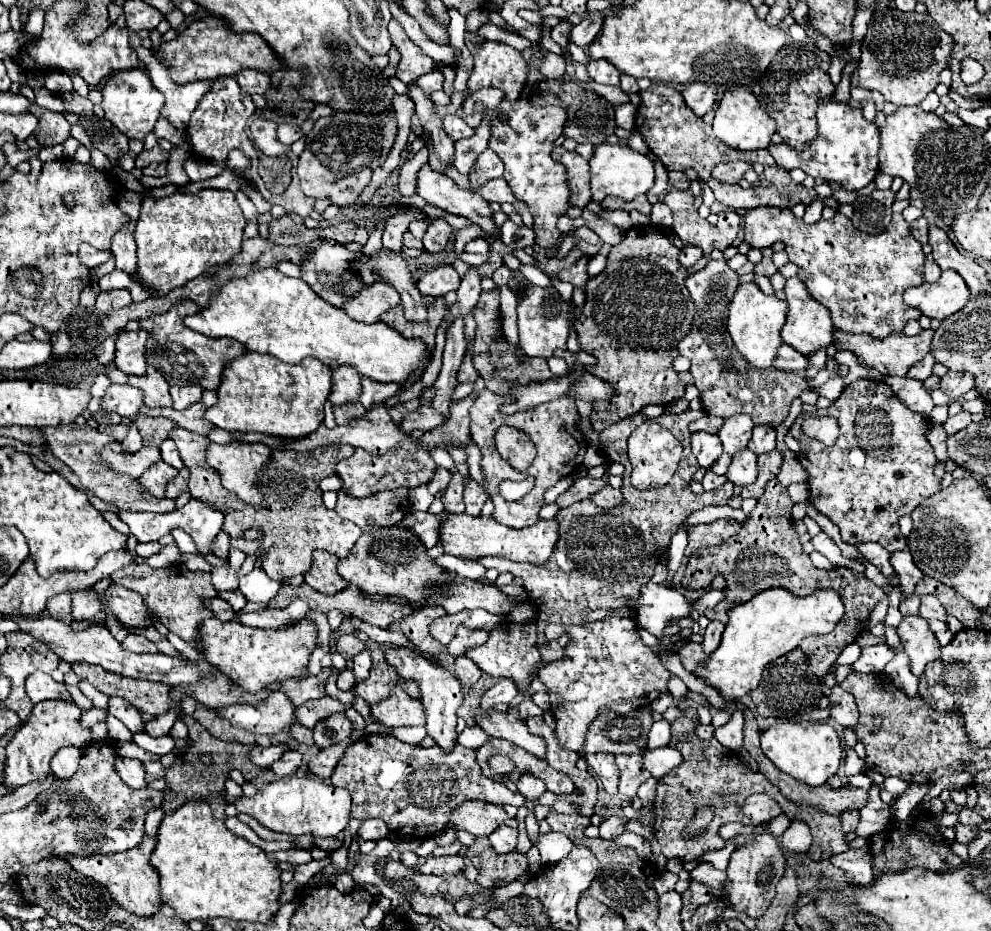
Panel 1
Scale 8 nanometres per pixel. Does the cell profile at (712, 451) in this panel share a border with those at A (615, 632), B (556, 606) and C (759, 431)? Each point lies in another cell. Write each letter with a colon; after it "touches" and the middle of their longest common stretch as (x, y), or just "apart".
A: apart
B: touches (690, 450)
C: apart

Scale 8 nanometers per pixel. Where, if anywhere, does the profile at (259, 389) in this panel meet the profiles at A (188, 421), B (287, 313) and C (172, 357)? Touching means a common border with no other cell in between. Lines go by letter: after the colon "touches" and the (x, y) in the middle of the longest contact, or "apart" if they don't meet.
A: touches (205, 417)
B: touches (290, 363)
C: touches (227, 366)

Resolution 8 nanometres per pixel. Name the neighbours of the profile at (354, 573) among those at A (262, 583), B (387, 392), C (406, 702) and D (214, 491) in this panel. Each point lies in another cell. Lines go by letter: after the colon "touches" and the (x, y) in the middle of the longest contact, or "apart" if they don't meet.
A: apart
B: apart
C: apart
D: touches (351, 548)

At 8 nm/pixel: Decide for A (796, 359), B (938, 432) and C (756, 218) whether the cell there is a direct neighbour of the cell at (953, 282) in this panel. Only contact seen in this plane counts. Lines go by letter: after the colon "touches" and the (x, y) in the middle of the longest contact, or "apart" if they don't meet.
A: apart
B: apart
C: touches (909, 304)

